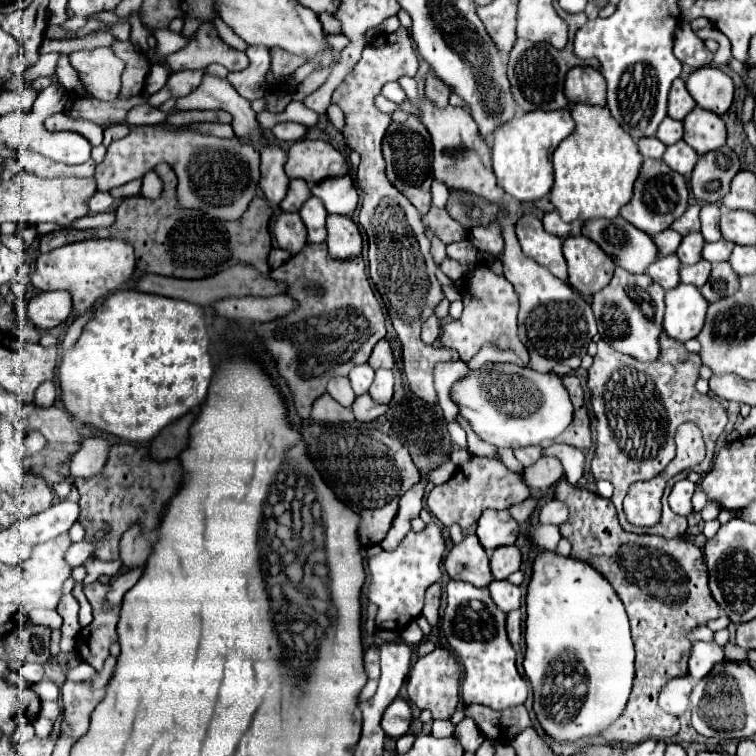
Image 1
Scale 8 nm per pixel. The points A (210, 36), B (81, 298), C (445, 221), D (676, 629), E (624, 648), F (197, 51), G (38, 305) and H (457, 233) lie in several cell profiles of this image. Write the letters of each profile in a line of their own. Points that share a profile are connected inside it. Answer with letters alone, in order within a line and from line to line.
A F
B
C H
D
E
G

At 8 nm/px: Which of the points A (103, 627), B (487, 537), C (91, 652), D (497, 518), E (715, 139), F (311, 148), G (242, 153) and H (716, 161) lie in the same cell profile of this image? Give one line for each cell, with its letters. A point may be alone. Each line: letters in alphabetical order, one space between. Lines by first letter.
A C
B D
E
F
G
H

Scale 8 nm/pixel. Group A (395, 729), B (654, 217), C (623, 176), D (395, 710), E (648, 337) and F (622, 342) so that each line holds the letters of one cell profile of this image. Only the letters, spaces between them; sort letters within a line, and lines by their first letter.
A D
B
C
E F

